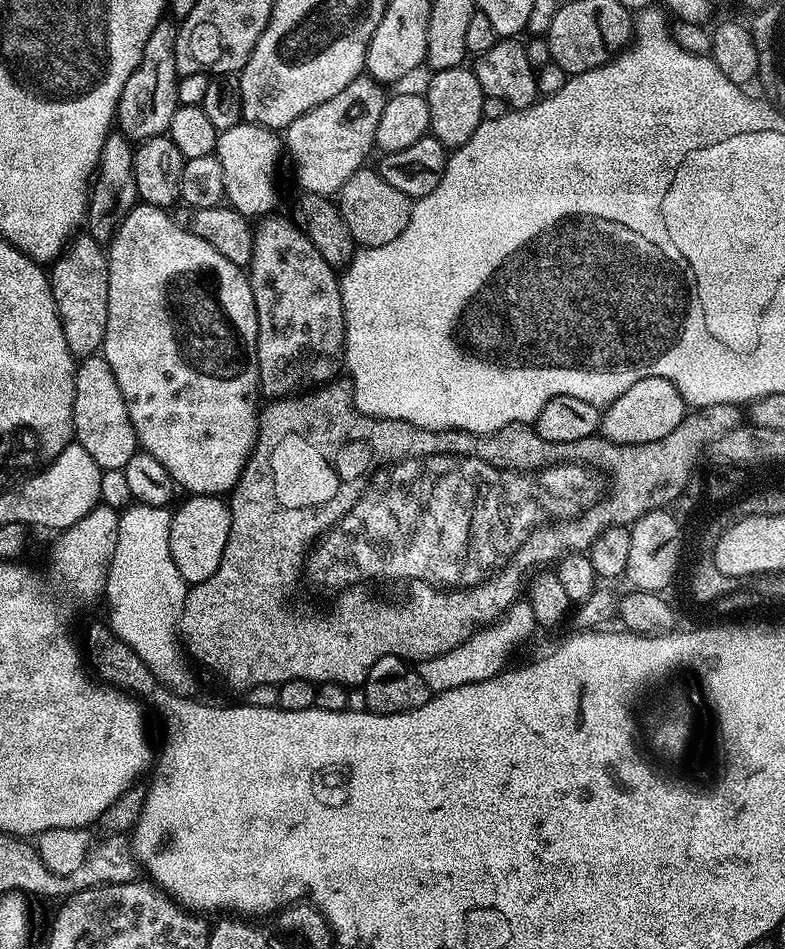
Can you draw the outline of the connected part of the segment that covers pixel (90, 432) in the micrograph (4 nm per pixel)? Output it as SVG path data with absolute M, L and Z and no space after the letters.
M103 355L85 356L76 365L76 389L74 390L74 440L83 446L100 469L123 469L138 450L136 431L130 422L122 390L118 390L118 378Z

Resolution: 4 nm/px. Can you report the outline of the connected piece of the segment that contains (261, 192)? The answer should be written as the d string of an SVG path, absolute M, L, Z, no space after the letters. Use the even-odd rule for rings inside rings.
M241 122L216 137L214 155L222 166L223 199L243 216L264 218L275 213L276 163L282 156L282 140L275 131L261 124Z

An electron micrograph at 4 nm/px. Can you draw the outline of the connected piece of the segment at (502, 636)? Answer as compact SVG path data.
M519 600L510 607L495 625L479 629L469 635L466 643L438 658L423 661L418 668L420 677L433 693L456 689L458 686L486 681L505 669L508 656L518 642L524 641L537 629L533 608L528 600Z

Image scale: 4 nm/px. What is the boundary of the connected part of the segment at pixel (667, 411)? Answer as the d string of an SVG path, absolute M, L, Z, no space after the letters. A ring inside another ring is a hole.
M642 378L642 382L634 382L626 394L622 394L613 404L607 405L602 412L602 435L615 444L641 444L642 442L658 442L658 438L666 438L674 426L684 421L686 403L682 395L666 378Z

